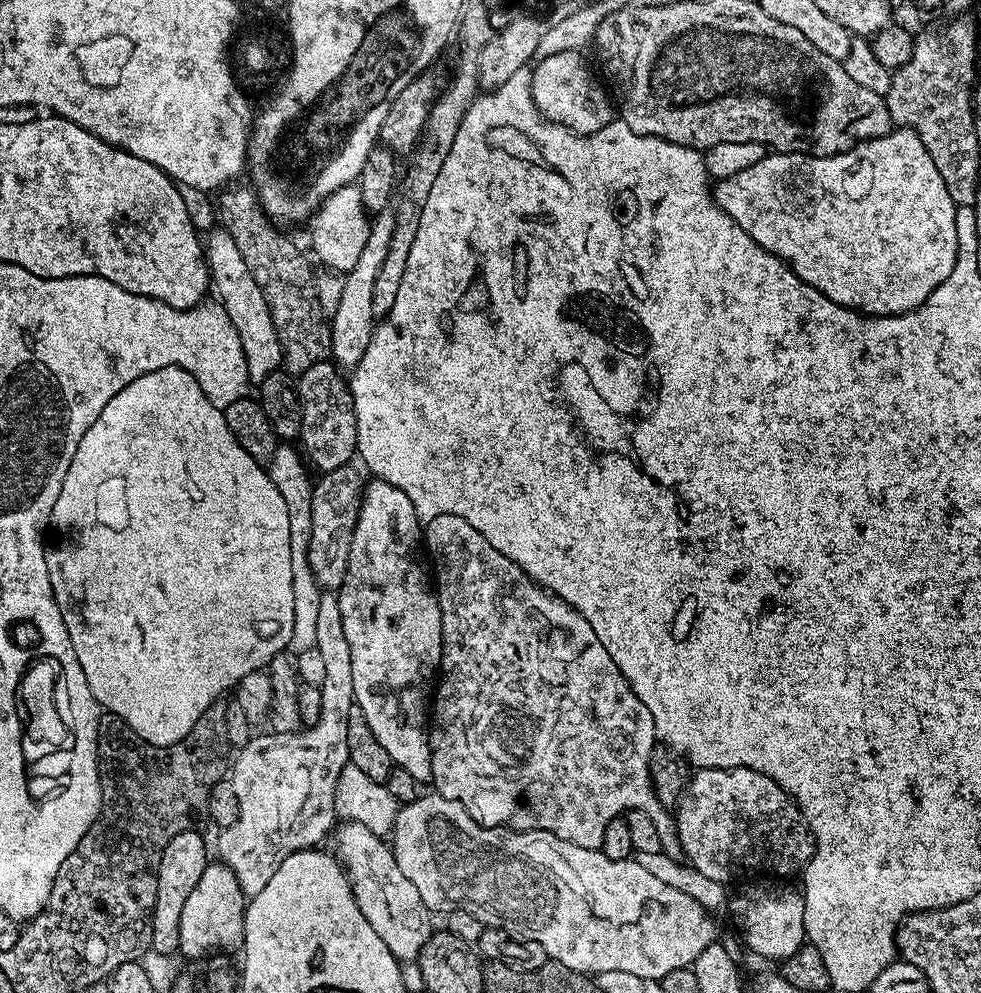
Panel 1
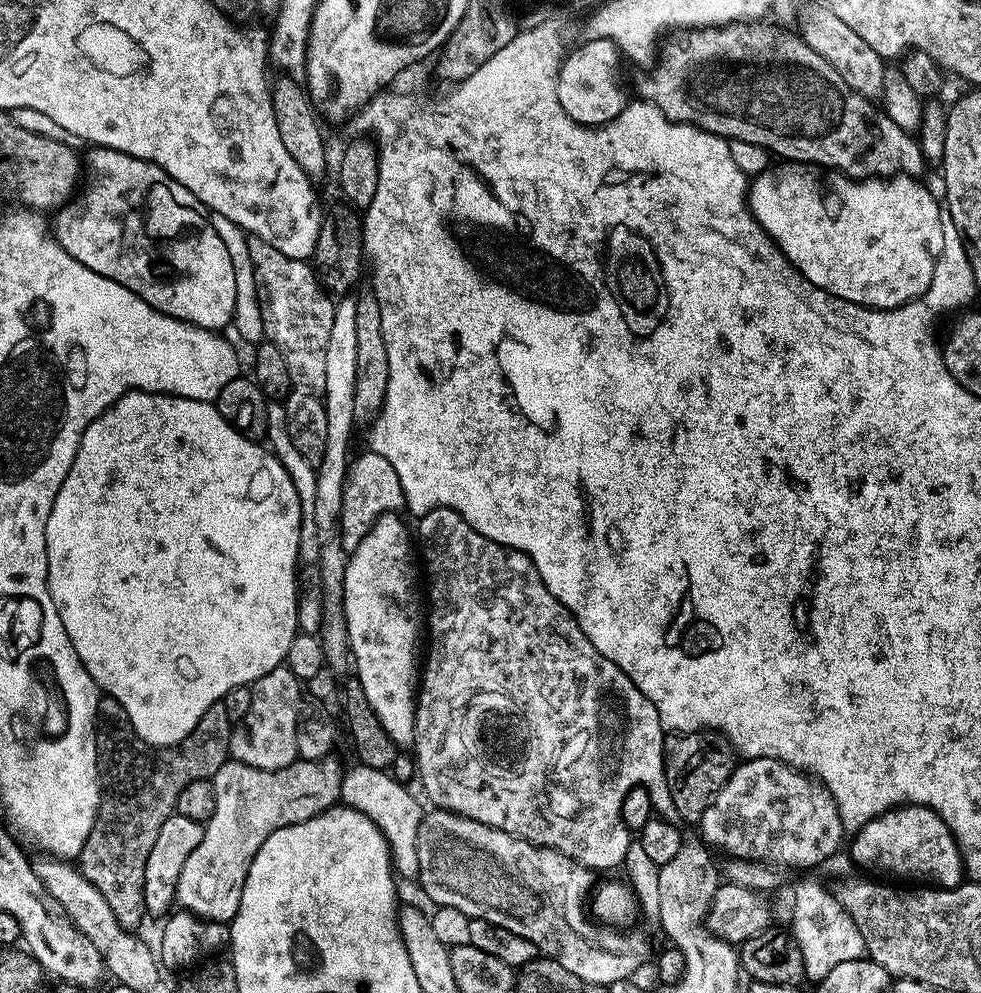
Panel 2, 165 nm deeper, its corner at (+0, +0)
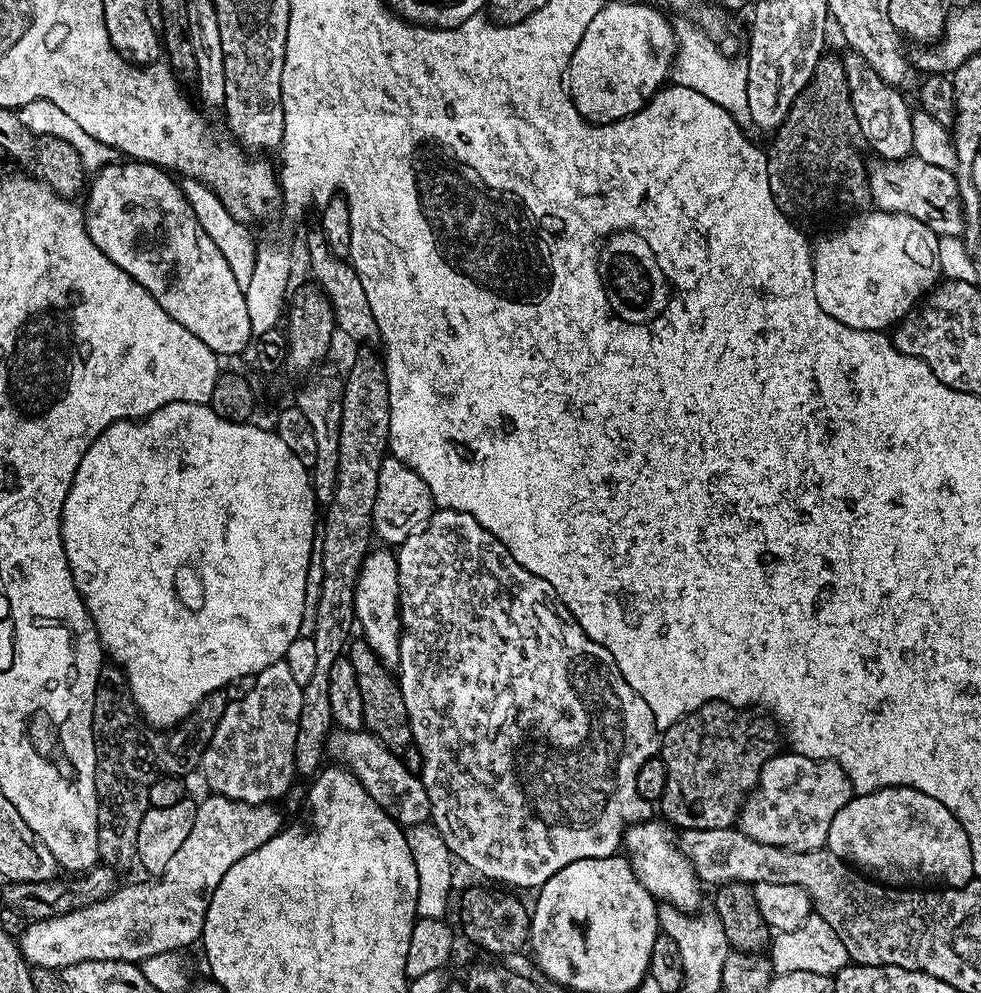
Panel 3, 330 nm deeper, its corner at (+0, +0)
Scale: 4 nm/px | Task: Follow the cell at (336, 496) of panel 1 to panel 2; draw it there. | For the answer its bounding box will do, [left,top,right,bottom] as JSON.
[340,450,405,554]

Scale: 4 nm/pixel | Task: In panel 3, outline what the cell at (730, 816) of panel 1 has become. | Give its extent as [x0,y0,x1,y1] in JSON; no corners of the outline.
[738,750,854,852]

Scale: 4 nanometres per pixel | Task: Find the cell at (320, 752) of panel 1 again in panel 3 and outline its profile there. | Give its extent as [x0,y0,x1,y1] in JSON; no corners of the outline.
[18,794,282,968]

